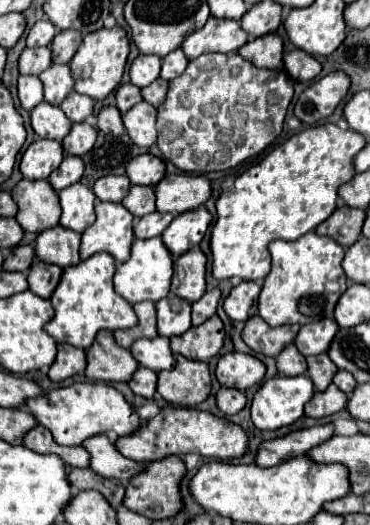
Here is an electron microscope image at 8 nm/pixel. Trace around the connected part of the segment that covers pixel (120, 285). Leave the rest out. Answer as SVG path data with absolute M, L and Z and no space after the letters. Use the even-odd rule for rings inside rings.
M161 237L155 239L135 239L131 247L131 257L125 263L117 265L115 273L115 291L125 297L131 305L139 301L159 301L169 295L169 285L173 277L173 257L163 245Z

